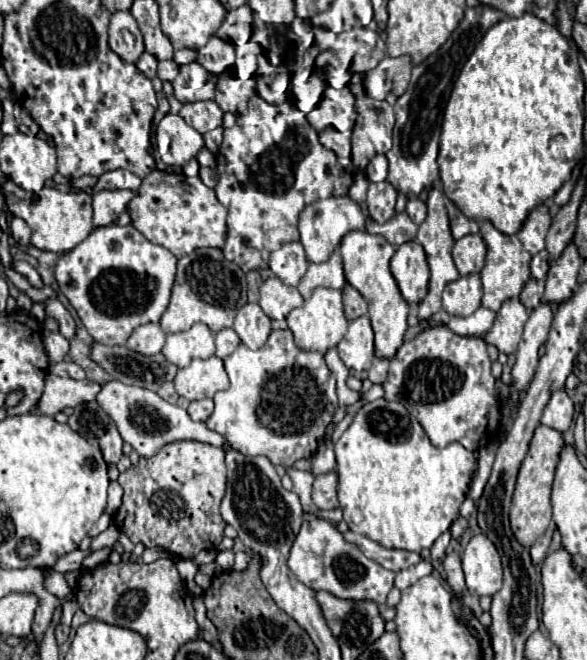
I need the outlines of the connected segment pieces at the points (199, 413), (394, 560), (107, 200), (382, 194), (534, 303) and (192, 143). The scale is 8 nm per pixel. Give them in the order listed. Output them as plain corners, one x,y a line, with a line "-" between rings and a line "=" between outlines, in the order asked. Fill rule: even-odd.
212,399
192,401
190,407
188,407
188,415
190,415
194,421
206,421
208,415
212,413
212,409
214,409
214,401
212,401
=
350,533
350,535
344,535
348,541
356,543
362,553
370,559
374,559
376,563
380,563
384,569
390,569
390,571
400,571
400,569
406,569
418,561
422,561
422,557
418,553
410,553
410,551
398,551
398,549
386,549
374,541
370,541
368,537
362,537
362,535
356,535
356,533
=
122,189
122,191
100,191
92,195
94,205
94,225
104,227
118,219
128,209
128,203
136,197
134,191
=
388,181
370,183
366,207
376,223
386,223
394,215
394,205
396,205
396,189
=
530,279
530,281
524,285
522,293
520,293
520,301
522,301
522,305
524,305
528,311
532,311
534,307
538,307
544,290
545,280
536,281
536,279
=
168,113
158,123
156,131
160,133
160,129
170,135
170,149
168,149
168,153
162,155
162,161
166,165
180,165
180,167
184,167
204,147
202,135
194,127
186,125
186,121
180,115

